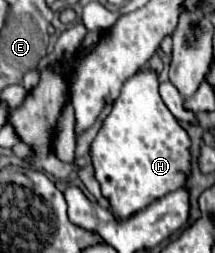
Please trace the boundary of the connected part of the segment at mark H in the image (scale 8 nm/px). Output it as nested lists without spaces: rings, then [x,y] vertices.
[[[155,73],[129,77],[109,113],[109,123],[103,121],[103,127],[91,143],[95,177],[101,183],[103,195],[111,201],[111,211],[119,219],[183,187],[185,173],[189,171],[189,137],[169,109],[165,109],[157,85]]]

